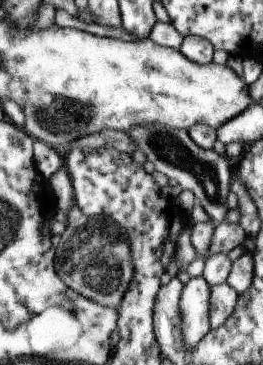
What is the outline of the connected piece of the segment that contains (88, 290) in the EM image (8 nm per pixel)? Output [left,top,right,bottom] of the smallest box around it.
[55,205,134,309]

